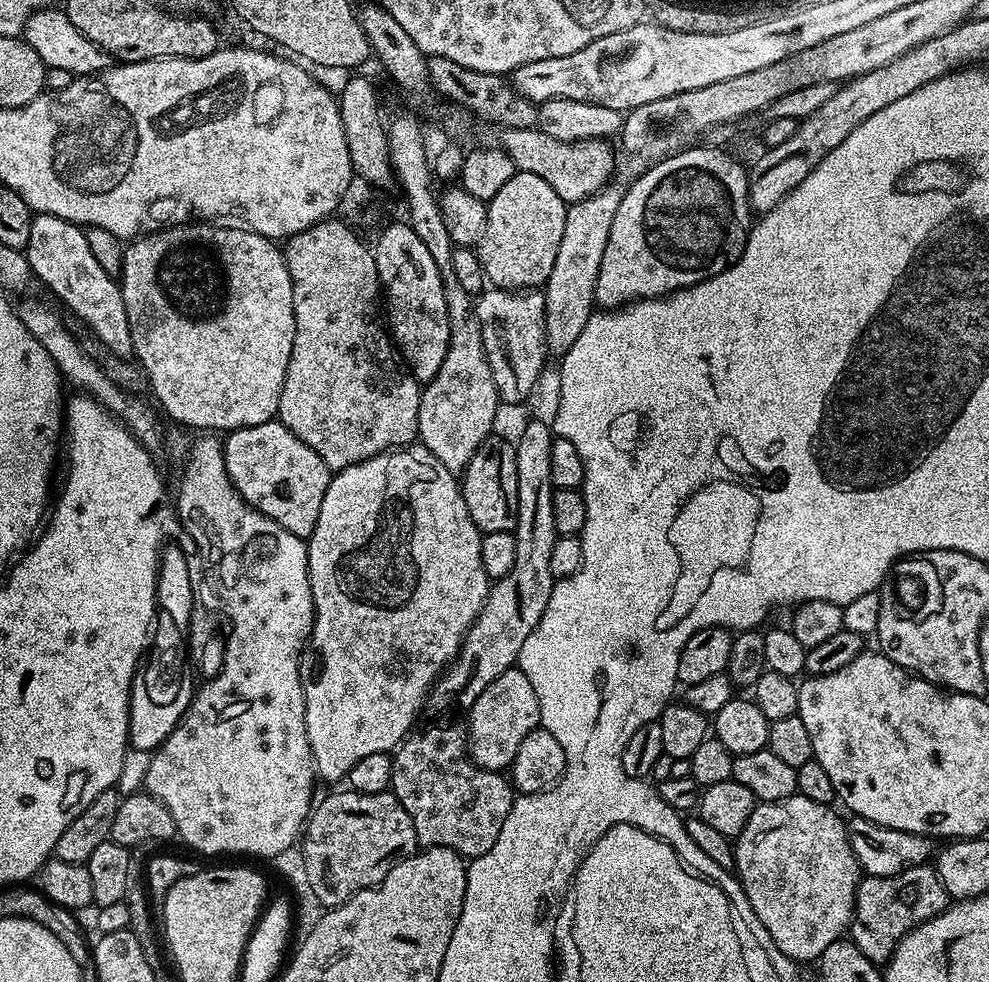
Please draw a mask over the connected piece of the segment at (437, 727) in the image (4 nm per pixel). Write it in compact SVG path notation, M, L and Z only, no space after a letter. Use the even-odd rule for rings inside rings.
M432 724L429 728L422 729L421 732L419 730L413 731L404 737L399 747L391 753L391 757L392 787L390 791L392 795L398 798L398 802L406 810L406 814L410 814L410 822L414 822L417 845L424 848L449 848L465 858L475 858L486 854L486 850L490 850L490 846L494 846L494 842L498 838L498 830L502 830L502 822L506 822L506 814L510 814L510 806L514 799L514 789L507 775L480 768L470 759L468 754L468 738L465 729L461 725L459 728L456 724Z

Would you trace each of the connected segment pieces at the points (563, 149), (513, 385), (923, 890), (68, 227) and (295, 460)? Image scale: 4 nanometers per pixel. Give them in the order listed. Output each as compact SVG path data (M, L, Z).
M539 127L501 128L498 146L522 172L538 174L538 178L554 186L554 194L565 202L575 202L594 194L613 179L618 168L617 153L612 153L611 143L607 139L559 141L544 133Z
M492 286L475 297L474 307L482 326L482 346L486 350L486 362L490 362L490 374L494 374L497 397L503 403L505 400L508 404L516 404L531 394L544 368L544 293L540 290L509 290Z
M921 866L902 870L893 876L865 875L856 887L856 905L852 911L850 939L870 958L873 964L883 965L900 945L900 939L919 924L924 924L944 911L950 903L935 867Z
M33 215L26 255L33 277L39 283L41 280L113 352L113 357L133 355L130 318L126 318L119 283L94 258L81 225L57 216Z
M279 419L266 422L262 426L237 428L227 433L222 443L226 474L239 490L241 498L266 518L278 522L278 526L290 530L290 534L301 538L311 536L318 522L318 510L322 510L322 498L326 498L326 490L333 478L333 473L326 462L322 462L320 455L310 450L310 446L306 446L306 442L302 442L302 438L298 438L285 424L281 424Z

